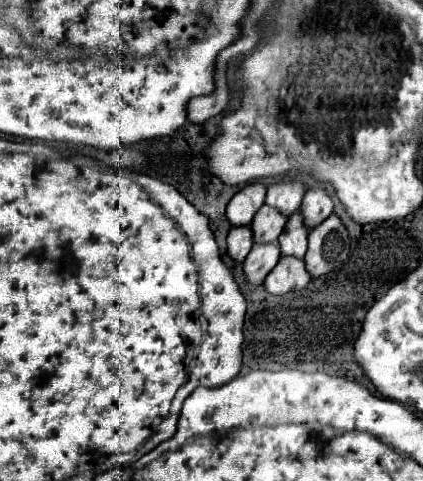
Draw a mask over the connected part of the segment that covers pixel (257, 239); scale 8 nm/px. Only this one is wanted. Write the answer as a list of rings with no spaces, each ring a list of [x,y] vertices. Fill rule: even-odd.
[[[261,206],[249,224],[253,232],[253,242],[255,244],[269,244],[275,242],[285,226],[287,218],[283,214],[277,214],[277,210],[269,210],[269,206]]]

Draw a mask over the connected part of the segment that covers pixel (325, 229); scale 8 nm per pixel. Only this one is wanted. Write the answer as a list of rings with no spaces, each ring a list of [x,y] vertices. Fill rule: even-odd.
[[[331,214],[309,232],[309,248],[305,254],[305,268],[311,278],[323,276],[343,264],[349,256],[349,236],[343,222]]]

